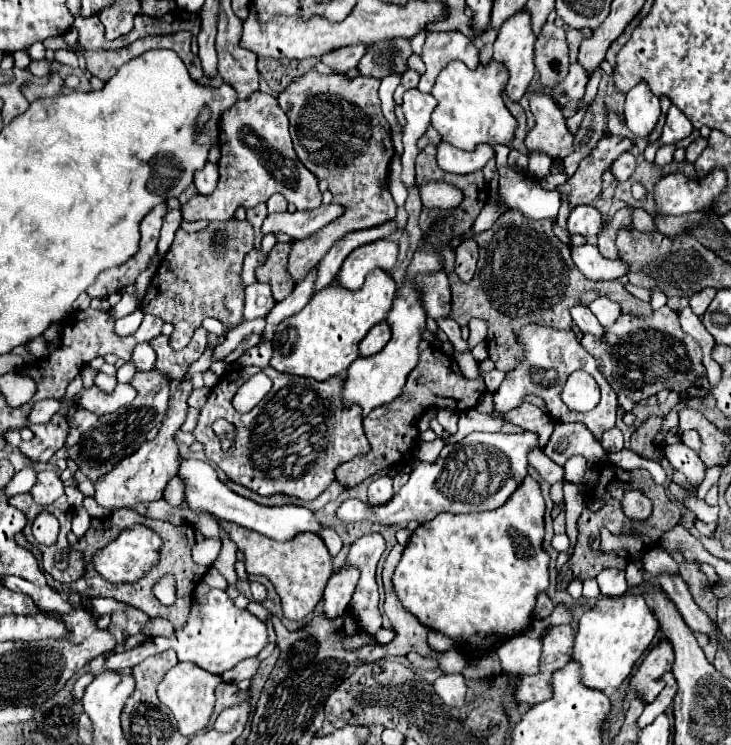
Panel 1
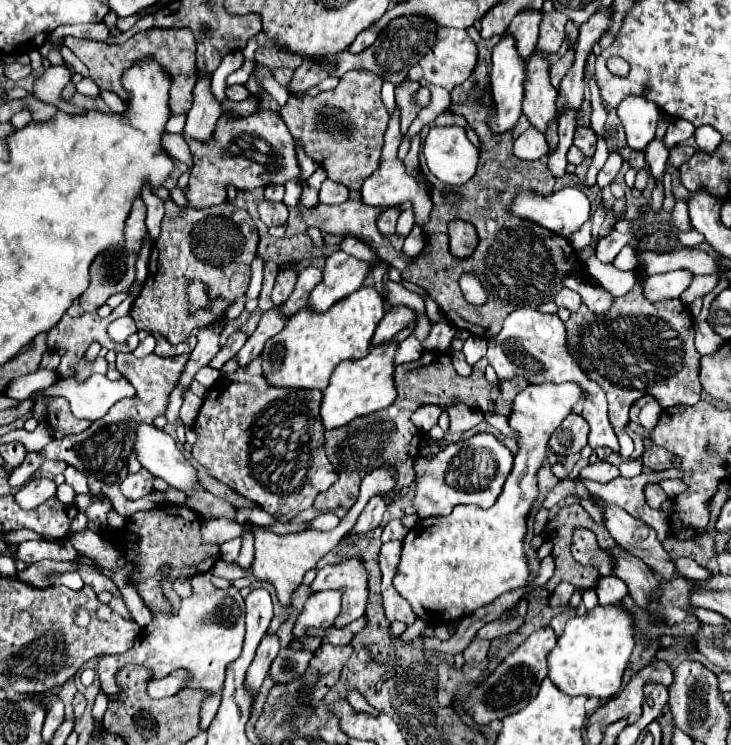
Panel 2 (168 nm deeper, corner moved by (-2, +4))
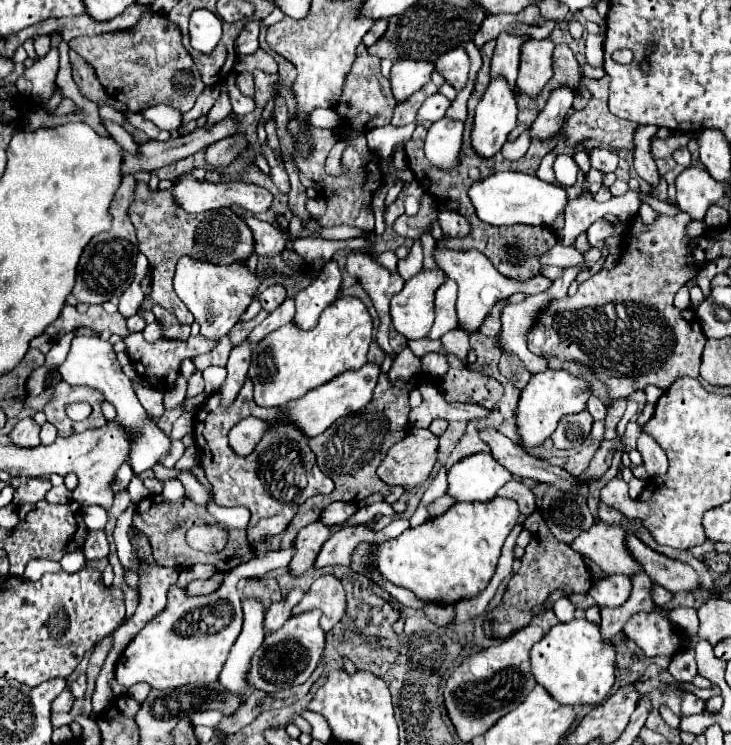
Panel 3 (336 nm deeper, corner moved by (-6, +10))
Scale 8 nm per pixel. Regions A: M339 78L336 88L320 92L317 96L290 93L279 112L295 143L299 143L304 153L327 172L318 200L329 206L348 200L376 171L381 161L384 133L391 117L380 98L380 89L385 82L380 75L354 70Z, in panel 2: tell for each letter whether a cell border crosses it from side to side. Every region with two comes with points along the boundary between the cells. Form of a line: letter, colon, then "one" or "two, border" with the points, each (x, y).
A: two, border (327, 177), (342, 183), (352, 192)

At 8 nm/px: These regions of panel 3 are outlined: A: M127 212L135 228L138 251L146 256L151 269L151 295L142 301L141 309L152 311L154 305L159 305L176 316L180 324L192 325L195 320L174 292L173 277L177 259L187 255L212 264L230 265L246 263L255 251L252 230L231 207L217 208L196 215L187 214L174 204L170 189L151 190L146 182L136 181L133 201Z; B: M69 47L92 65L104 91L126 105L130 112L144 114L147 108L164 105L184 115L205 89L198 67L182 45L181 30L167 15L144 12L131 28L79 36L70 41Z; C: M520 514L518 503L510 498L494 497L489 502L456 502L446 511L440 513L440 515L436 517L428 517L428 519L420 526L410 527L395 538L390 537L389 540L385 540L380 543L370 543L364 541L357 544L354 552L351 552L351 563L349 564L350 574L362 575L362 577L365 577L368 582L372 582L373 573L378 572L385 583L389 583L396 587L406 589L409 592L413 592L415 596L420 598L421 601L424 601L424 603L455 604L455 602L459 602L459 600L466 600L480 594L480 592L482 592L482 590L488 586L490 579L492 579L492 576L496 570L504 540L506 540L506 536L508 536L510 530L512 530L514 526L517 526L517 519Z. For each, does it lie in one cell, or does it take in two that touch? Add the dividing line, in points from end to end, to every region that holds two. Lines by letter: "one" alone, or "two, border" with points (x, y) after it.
A: one
B: one
C: one

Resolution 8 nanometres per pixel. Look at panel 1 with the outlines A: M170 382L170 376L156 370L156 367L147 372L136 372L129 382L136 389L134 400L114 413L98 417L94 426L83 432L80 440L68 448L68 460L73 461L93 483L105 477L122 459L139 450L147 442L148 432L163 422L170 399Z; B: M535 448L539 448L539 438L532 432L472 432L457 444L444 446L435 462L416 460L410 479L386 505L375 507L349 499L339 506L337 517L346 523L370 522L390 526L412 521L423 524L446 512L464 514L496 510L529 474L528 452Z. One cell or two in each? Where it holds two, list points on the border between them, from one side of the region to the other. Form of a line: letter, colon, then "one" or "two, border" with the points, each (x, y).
A: one
B: one

